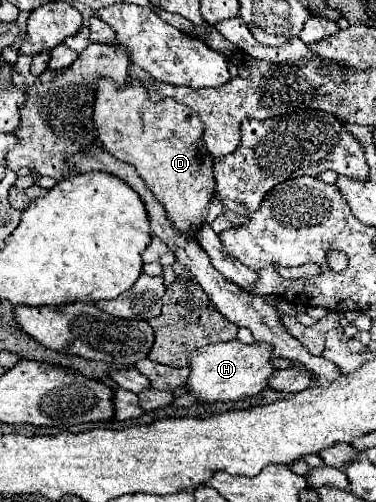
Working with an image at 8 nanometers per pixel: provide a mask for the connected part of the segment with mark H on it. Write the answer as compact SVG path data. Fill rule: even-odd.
M237 339L225 343L211 343L189 355L191 373L183 387L189 395L193 395L197 401L203 403L239 401L243 397L253 397L267 387L267 379L275 371L269 361L271 361L271 347L263 343L245 345Z

